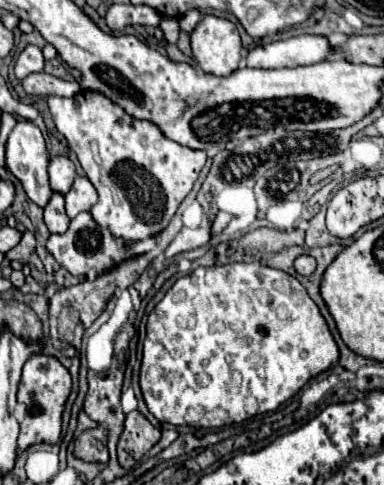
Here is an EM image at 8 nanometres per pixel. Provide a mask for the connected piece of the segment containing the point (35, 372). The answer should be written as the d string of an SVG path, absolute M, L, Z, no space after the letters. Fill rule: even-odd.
M34 354L26 360L22 368L22 380L18 386L18 402L26 404L30 418L26 416L20 422L20 436L18 436L18 448L24 450L36 442L48 442L56 444L60 440L60 430L62 430L62 408L64 402L70 394L72 388L72 378L68 370L54 358L54 356L44 356L44 354Z

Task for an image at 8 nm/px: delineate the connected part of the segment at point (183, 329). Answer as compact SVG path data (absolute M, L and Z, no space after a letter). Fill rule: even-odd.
M234 262L234 264L224 264L224 266L192 270L192 274L178 278L174 282L174 286L164 294L164 298L154 306L154 310L148 316L146 338L142 342L140 388L142 388L142 396L144 396L148 410L160 422L168 422L174 426L186 424L186 426L194 426L194 428L222 428L228 424L248 420L256 414L276 410L278 404L282 404L288 398L292 398L294 394L298 394L310 378L324 372L336 360L338 360L338 346L326 326L326 320L322 318L322 314L320 314L318 306L312 302L312 298L306 294L304 286L294 276L290 276L278 268L264 266L260 262Z

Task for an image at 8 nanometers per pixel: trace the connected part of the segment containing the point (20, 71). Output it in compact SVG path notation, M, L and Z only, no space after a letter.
M28 44L28 46L20 52L20 56L18 56L16 66L14 66L14 72L16 72L16 78L22 80L22 78L26 78L26 76L32 74L32 72L42 72L42 68L44 68L42 50L40 50L38 46Z

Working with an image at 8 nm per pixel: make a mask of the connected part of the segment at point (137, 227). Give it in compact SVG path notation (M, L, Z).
M82 90L72 98L50 96L48 106L50 106L50 112L52 112L58 132L62 132L66 136L66 140L68 140L70 148L76 152L88 180L92 182L92 186L98 192L98 202L90 208L92 220L98 226L108 228L112 238L122 240L126 246L164 232L166 226L170 224L176 208L190 194L194 180L198 178L198 174L208 158L206 152L192 150L192 148L180 146L180 144L164 138L164 134L152 122L132 118L130 114L120 110L120 106L116 106L114 102L108 102L108 98L104 98L102 94L96 94L90 90Z

